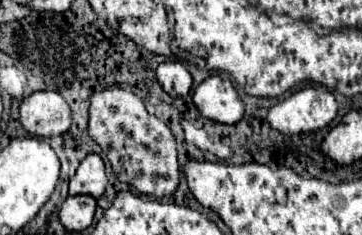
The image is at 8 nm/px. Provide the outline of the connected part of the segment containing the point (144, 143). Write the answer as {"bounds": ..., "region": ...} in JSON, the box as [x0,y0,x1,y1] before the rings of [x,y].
{"bounds":[89,86,179,198],"region":[[[119,86],[95,92],[89,106],[89,136],[103,148],[121,182],[155,198],[171,196],[177,190],[179,164],[175,138],[165,122],[147,112],[143,98],[135,92]]]}

